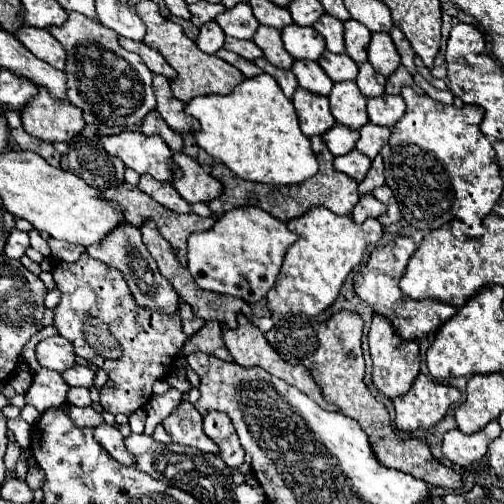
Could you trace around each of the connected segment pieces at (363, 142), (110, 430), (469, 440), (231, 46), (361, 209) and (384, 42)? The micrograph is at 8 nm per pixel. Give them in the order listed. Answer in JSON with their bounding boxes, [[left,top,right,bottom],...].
[[356,122,390,160],[94,424,134,466],[442,422,500,466],[224,36,264,60],[352,194,386,224],[368,32,400,78]]

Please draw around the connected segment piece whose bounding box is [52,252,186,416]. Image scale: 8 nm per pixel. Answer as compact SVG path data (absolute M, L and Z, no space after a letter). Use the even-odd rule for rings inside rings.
M86 252L76 262L54 264L52 276L54 276L56 286L62 292L62 300L54 310L56 312L54 326L58 328L60 336L64 336L72 342L78 356L82 356L88 362L96 364L98 368L106 370L110 380L116 382L114 388L100 390L102 408L112 414L130 416L138 408L146 406L152 396L152 384L170 372L172 362L178 356L178 350L186 340L186 336L182 332L180 316L176 312L172 316L160 316L160 312L148 312L146 308L140 308L140 304L136 304L136 300L132 300L132 292L128 290L122 274L118 270L106 266L104 262L88 256Z

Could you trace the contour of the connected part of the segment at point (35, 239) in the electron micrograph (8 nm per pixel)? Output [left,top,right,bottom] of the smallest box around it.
[28,230,50,256]

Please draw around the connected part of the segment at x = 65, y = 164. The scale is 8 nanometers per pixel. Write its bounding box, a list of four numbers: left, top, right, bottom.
[60,134,126,188]

